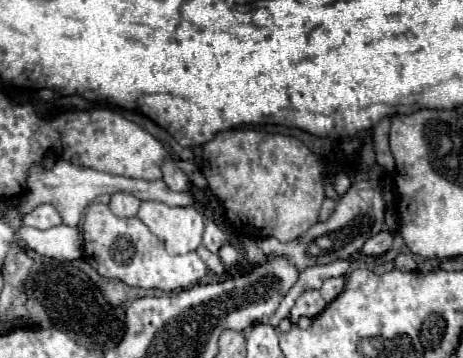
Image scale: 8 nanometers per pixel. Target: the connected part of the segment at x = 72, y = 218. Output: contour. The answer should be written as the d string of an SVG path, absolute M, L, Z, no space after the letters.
M59 160L49 170L43 168L41 164L35 164L29 168L29 172L27 172L27 194L29 196L21 208L29 212L31 208L35 208L39 204L53 204L57 208L63 224L77 226L81 220L81 214L83 214L85 206L89 206L89 202L93 202L101 194L115 194L115 192L133 194L133 196L139 196L139 200L159 200L159 202L165 202L171 206L191 206L193 204L193 198L189 194L169 190L163 180L147 182L147 180L135 180L135 178L125 178L125 176L113 176L113 174L105 174L105 172L99 172L93 168L71 164L67 160Z

